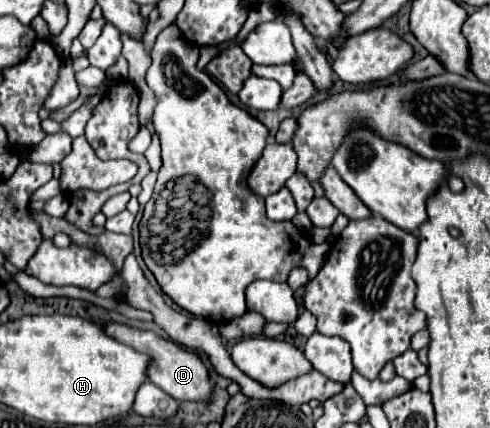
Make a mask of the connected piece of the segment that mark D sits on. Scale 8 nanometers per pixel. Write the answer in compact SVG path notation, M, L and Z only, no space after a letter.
M110 322L106 324L106 334L122 344L128 344L132 346L134 350L138 352L144 352L150 356L150 364L148 364L148 380L156 386L160 386L166 394L170 394L174 400L210 400L212 396L212 388L214 384L210 382L210 376L208 376L208 370L206 366L202 364L200 356L194 354L192 350L186 350L182 348L180 344L172 342L172 340L164 340L160 338L158 334L154 332L144 332L144 330L138 330L138 328L132 328L132 326L126 326L126 324L116 324L116 322Z

